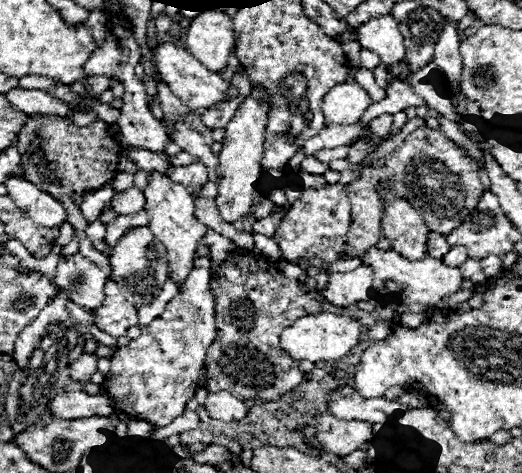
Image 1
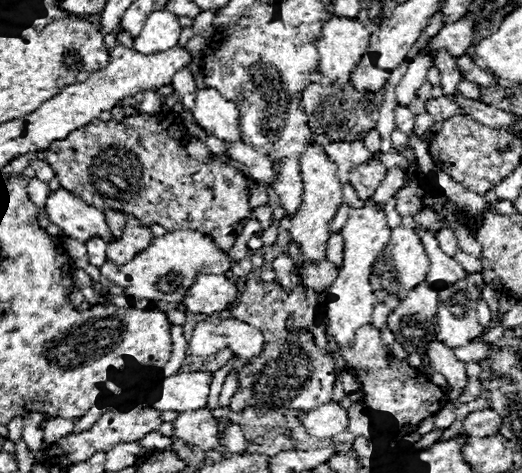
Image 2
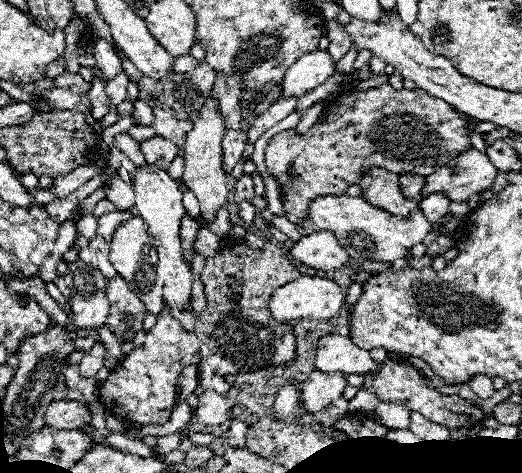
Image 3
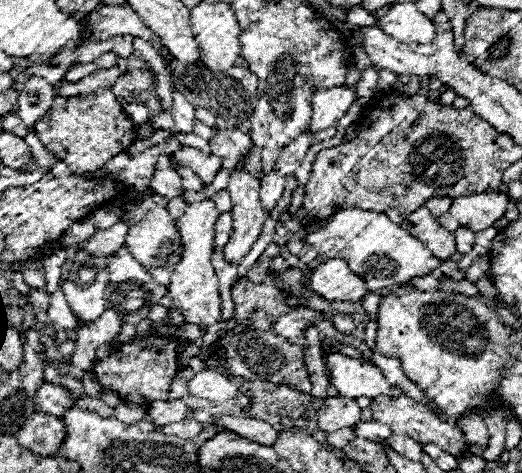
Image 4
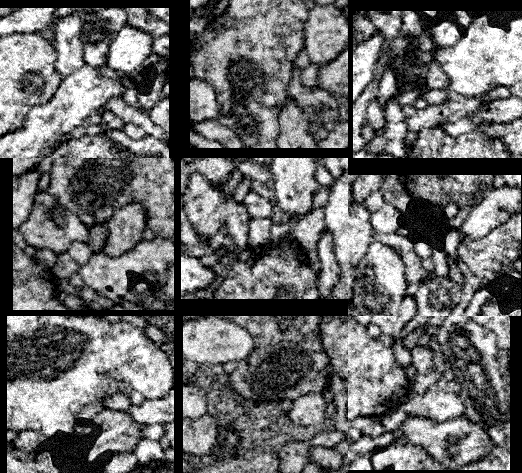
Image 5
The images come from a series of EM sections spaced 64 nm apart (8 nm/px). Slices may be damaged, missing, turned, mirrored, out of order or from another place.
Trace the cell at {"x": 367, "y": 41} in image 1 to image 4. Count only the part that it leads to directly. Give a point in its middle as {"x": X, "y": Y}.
{"x": 403, "y": 21}

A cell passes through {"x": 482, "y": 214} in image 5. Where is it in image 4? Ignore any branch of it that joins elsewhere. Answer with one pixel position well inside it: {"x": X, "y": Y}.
{"x": 13, "y": 150}

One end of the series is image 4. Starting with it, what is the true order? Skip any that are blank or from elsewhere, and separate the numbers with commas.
4, 2, 3, 5, 1

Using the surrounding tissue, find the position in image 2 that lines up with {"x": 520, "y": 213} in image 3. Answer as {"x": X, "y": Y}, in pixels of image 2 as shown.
{"x": 18, "y": 256}

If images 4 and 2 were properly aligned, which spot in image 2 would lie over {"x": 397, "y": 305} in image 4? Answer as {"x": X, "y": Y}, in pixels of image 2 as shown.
{"x": 157, "y": 320}

